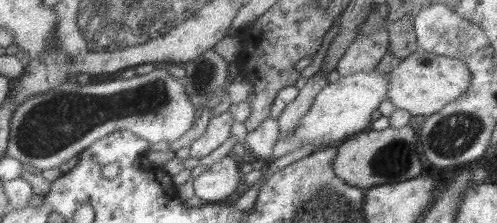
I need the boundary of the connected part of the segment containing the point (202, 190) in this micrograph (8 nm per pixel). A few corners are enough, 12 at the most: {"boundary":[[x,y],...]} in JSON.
{"boundary":[[226,154],[193,178],[193,195],[221,202],[242,184]]}

